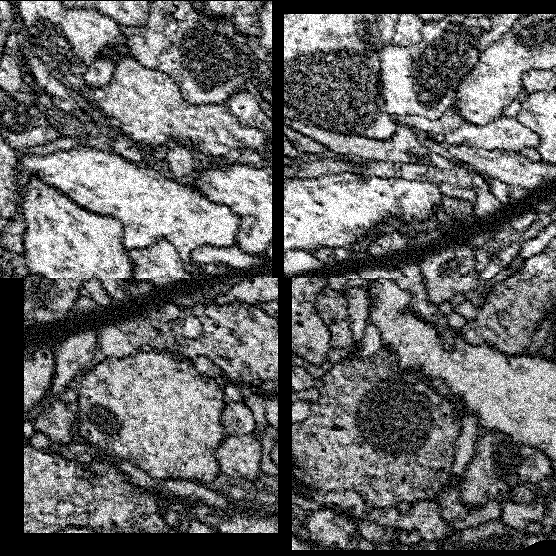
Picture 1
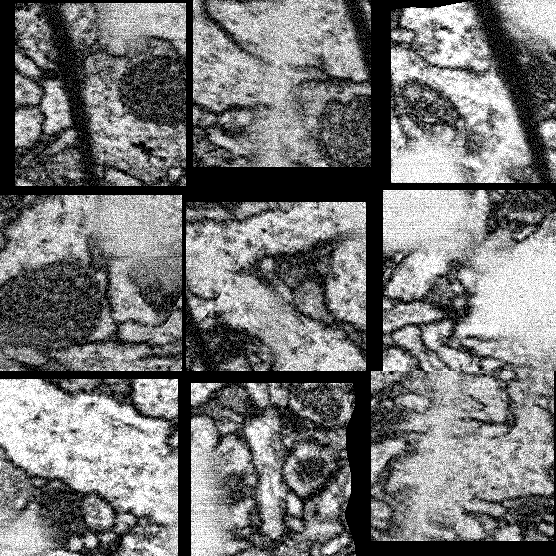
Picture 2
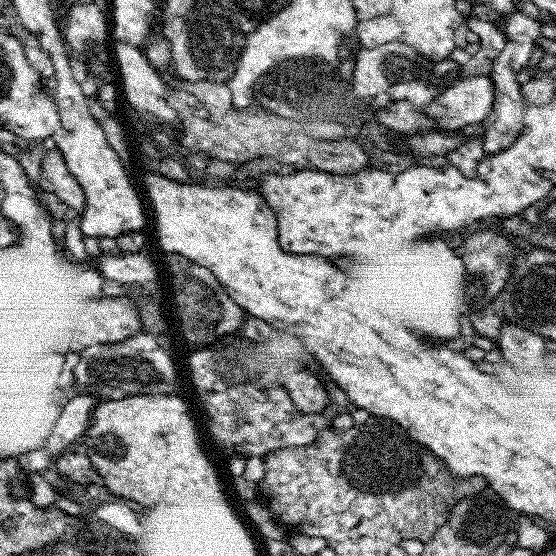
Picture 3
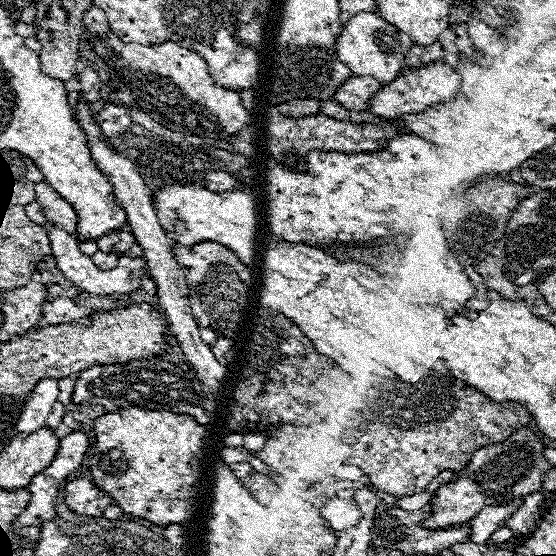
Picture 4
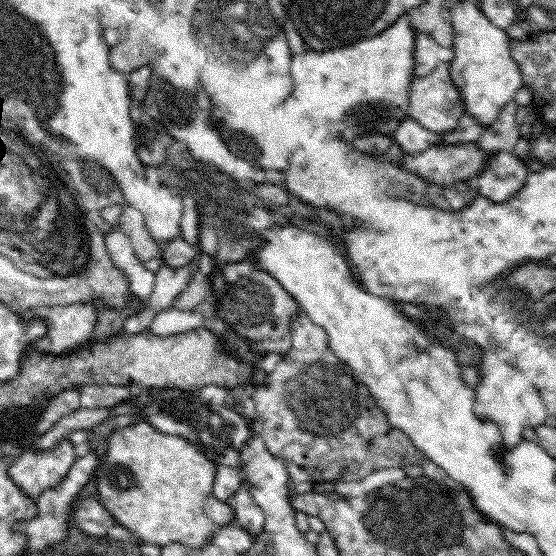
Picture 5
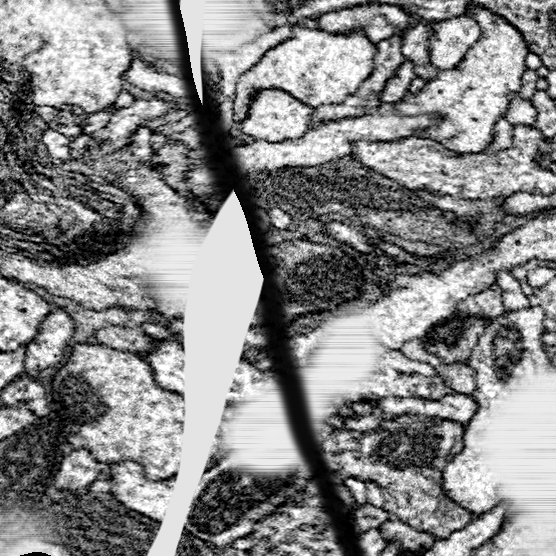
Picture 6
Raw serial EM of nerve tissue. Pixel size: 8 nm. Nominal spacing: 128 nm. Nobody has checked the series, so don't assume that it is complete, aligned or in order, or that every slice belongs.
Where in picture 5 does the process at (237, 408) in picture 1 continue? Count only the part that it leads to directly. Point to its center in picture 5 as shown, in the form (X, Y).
(226, 482)

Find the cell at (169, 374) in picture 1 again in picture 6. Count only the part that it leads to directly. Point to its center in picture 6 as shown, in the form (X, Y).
(108, 394)

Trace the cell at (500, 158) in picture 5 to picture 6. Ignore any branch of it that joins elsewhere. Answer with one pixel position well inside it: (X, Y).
(522, 113)

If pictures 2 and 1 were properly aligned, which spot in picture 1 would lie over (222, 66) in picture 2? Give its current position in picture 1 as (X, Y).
(72, 231)

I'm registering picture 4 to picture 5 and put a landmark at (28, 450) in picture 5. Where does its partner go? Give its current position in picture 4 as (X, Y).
(4, 453)

